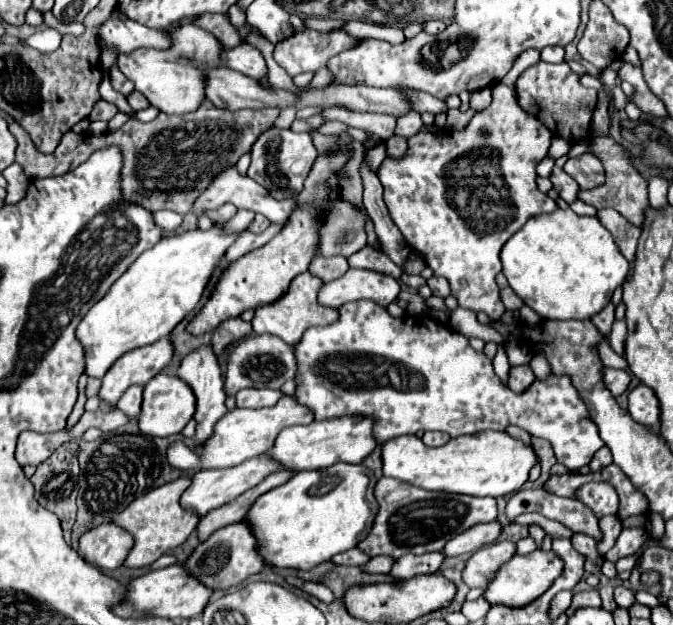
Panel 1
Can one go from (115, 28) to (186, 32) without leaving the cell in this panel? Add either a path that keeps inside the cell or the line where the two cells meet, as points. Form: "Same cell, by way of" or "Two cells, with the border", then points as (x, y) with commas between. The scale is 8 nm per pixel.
Two cells, with the border (120, 53), (133, 52), (135, 49), (138, 48), (169, 48), (170, 37), (168, 32)

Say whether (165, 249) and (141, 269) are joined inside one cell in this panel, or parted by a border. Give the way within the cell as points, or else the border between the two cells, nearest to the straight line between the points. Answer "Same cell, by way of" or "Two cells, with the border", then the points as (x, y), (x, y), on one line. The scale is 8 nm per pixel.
Same cell, by way of (152, 262)

